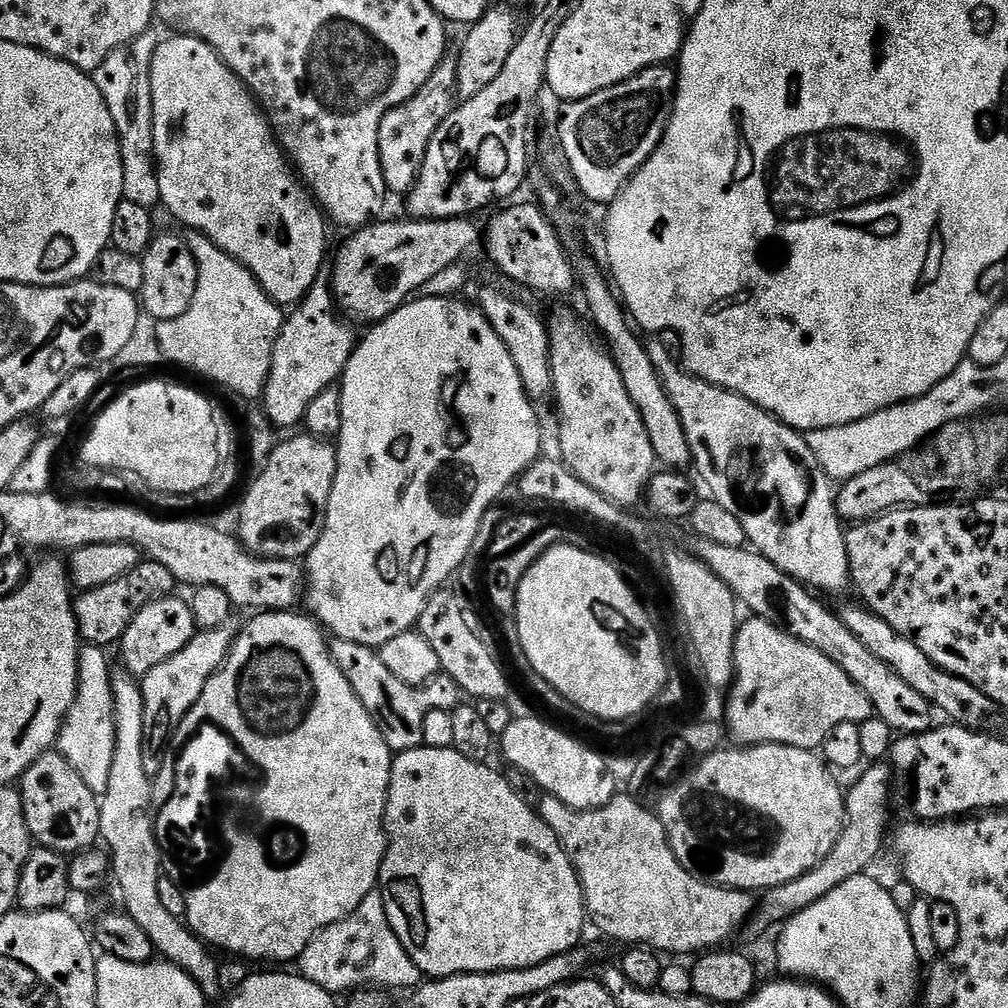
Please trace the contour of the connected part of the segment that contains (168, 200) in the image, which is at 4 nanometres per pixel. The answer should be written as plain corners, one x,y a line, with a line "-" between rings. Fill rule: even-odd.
172,34
172,37
161,39
158,50
154,50
154,62
150,66
150,90
152,91
152,105
154,106
154,150
156,151
156,173
158,174
158,190
160,191
160,204
163,207
168,207
168,212
180,224
185,224
186,227
192,228
193,233
209,236
216,245
224,252
229,252
236,261
240,264
245,264
248,269
254,274
254,278
264,287
266,294
272,301
281,306
295,306
303,300
304,295
314,286
314,282
321,279
322,272
320,267
324,264
324,251
328,248
328,232
324,229
326,225
326,216
319,204
310,195
307,187
298,179
297,173
294,171
293,165
290,163
285,151
281,148
280,143
276,140
276,134
272,131
271,123
267,116
264,115
261,105
258,103
255,96
249,92
248,88
242,83
239,78
233,74
232,69
228,68
220,60
220,55
206,42
202,42
197,36
189,36
187,34

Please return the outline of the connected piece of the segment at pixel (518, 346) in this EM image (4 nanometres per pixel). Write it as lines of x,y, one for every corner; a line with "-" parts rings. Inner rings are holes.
484,292
478,299
478,307
490,322
494,334
502,338
506,350
510,350
510,358
514,358
514,366
518,366
518,378
522,378
524,393
534,402
540,400
551,401
552,375
550,374
550,338
548,337
548,325
528,305
519,304
511,300
504,292

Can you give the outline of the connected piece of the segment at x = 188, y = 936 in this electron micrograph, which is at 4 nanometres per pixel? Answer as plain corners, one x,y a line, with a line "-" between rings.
123,670
113,671
112,689
114,690
114,726
116,727
116,745
114,746
114,763
110,766
110,786
106,786
106,794
99,797
100,802
100,840
110,849
112,858
112,876
114,884
120,887
120,900
123,911
128,913
138,926
150,938
153,949
160,952
165,961
170,964
177,964
198,986
203,990
205,997
212,998
212,995
220,988
220,968
216,965
213,949
205,944
191,928
187,927
181,917
170,914
166,911
164,903
158,898
158,882
162,875
160,869
160,844
158,839
158,816
152,812
152,784
153,777
146,774
143,754
144,738
144,699
137,677
129,676

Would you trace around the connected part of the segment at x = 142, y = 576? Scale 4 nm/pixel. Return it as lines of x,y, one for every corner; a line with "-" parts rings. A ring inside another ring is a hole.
141,559
140,564
130,570
130,574
114,578
114,582
106,582
106,586
81,591
75,597
76,621
81,637
98,648
107,649
108,644
119,645
120,639
126,634
126,626
134,622
134,614
138,614
138,610
142,610
142,606
150,602
173,595
177,591
176,588
178,581
174,574
170,574
170,570
166,570
166,566
162,566
162,562

